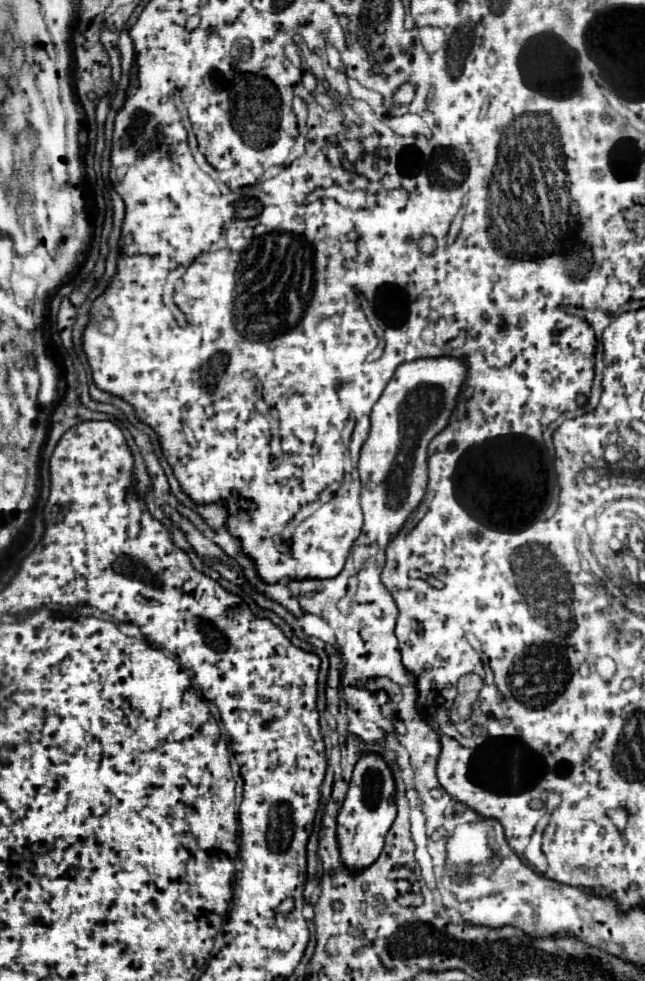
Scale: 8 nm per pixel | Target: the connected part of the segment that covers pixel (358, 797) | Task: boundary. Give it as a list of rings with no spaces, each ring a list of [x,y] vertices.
[[[379,754],[361,756],[355,764],[347,798],[337,816],[337,842],[345,870],[361,872],[377,862],[395,816],[395,782],[389,766]]]

